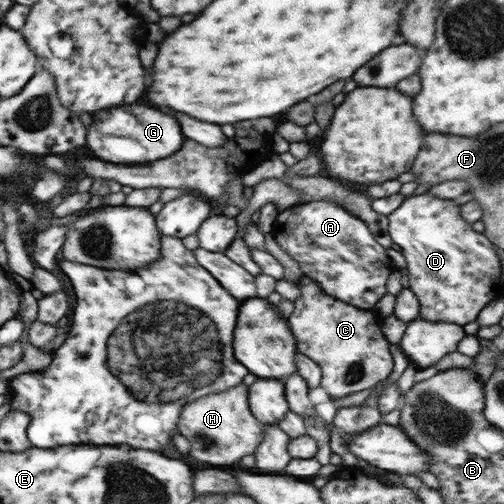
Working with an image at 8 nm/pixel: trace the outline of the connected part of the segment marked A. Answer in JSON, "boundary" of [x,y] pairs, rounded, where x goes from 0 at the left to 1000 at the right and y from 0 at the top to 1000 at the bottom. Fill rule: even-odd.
{"boundary":[[[649,397],[609,399],[554,421],[544,440],[538,464],[550,472],[558,492],[595,520],[603,546],[613,548],[625,562],[637,567],[645,581],[726,615],[752,611],[752,595],[760,587],[776,587],[776,548],[784,548],[784,516],[776,516],[776,500],[744,480],[742,468],[732,460],[728,446],[706,429],[696,429],[685,413],[649,401]],[[657,520],[657,540],[681,540],[681,548],[637,548],[633,540],[645,540],[645,528]]]}

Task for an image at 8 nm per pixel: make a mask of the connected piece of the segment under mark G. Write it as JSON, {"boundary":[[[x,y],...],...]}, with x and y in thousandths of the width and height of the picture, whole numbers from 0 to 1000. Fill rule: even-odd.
{"boundary":[[[256,206],[256,218],[248,210],[236,210],[224,218],[196,218],[192,226],[183,228],[183,234],[188,234],[188,246],[185,254],[175,256],[181,270],[173,286],[196,313],[212,321],[288,325],[288,321],[335,313],[363,294],[367,270],[355,238],[308,214],[284,210],[284,206]]]}

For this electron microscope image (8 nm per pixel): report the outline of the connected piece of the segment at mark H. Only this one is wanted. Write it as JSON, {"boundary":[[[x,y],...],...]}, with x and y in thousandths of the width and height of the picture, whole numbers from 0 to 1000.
{"boundary":[[[484,762],[446,778],[403,786],[375,806],[363,806],[363,829],[355,829],[357,849],[363,853],[361,863],[371,865],[383,885],[379,905],[427,925],[462,925],[486,905],[506,901],[506,893],[526,873],[528,845],[502,819],[494,768]]]}

